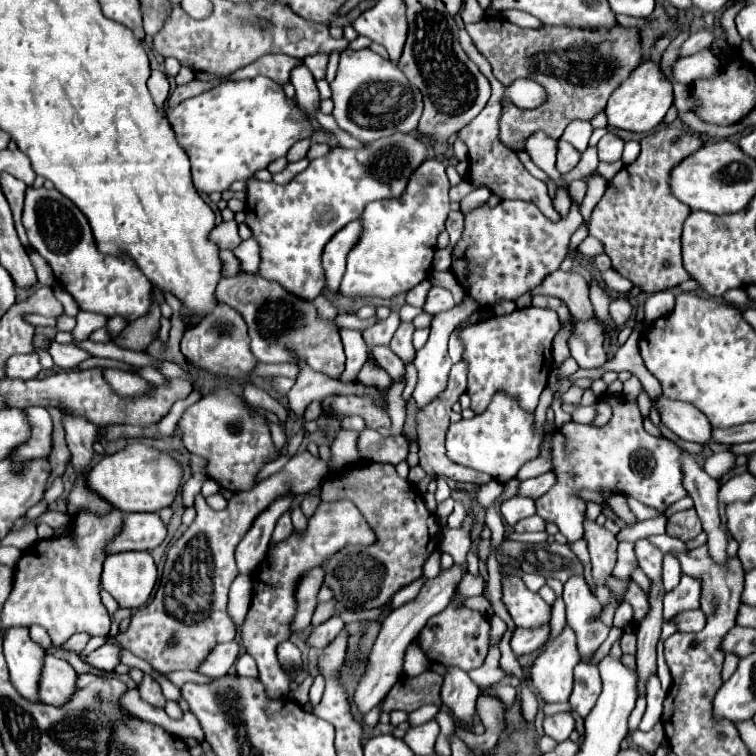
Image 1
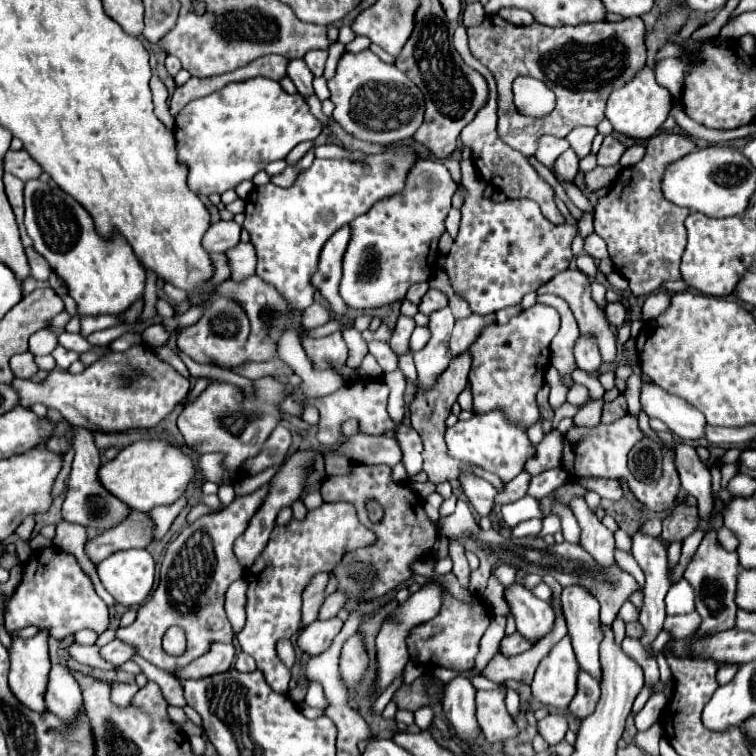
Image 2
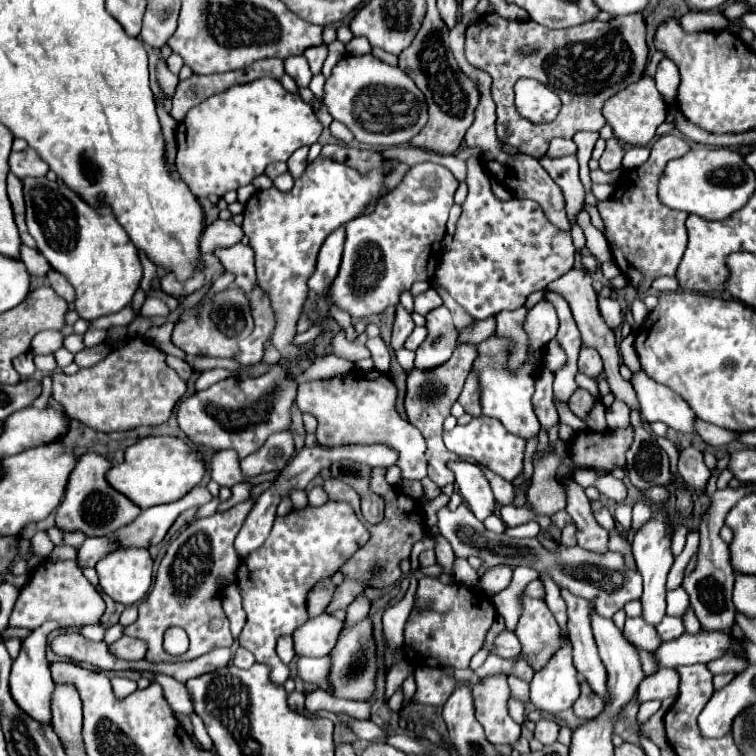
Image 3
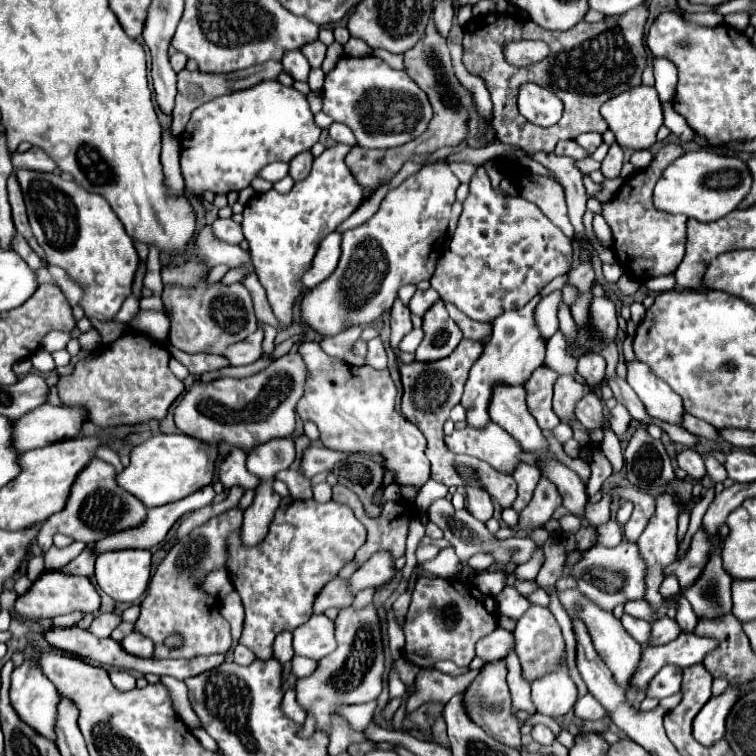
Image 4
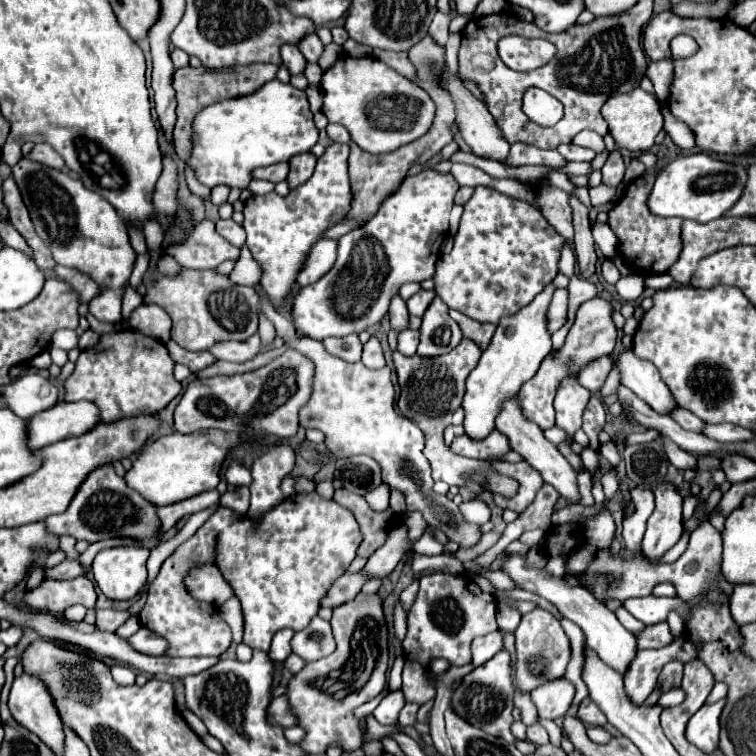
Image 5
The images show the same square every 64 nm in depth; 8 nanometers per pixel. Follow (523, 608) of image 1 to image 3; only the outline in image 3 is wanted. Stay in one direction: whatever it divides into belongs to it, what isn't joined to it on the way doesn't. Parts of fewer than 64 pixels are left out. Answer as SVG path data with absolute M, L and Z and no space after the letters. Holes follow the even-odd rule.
M522 596L522 616L514 634L522 644L522 656L534 672L542 670L548 660L562 648L560 626L544 600Z

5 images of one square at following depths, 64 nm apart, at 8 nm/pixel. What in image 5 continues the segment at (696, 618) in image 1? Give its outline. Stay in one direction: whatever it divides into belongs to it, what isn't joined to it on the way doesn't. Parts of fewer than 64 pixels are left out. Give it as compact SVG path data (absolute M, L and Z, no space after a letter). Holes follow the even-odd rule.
M660 622L654 626L646 626L644 630L636 632L636 644L638 650L648 650L648 648L664 648L672 642L672 634L668 628L668 622Z

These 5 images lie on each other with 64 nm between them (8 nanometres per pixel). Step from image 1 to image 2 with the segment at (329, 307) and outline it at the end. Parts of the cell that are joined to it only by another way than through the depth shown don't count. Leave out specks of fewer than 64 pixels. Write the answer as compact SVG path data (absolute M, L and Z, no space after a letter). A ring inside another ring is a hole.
M312 304L308 310L304 310L304 320L300 322L300 328L302 326L306 326L306 330L316 328L316 326L328 322L330 318L332 318L332 314L328 308L322 308L320 304Z

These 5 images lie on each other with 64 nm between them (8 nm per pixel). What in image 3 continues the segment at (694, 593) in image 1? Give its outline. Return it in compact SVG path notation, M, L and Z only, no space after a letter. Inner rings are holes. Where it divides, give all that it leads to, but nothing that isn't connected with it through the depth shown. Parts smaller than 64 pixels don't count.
M676 588L666 594L666 614L669 616L682 616L690 608L688 594L684 594L684 588Z

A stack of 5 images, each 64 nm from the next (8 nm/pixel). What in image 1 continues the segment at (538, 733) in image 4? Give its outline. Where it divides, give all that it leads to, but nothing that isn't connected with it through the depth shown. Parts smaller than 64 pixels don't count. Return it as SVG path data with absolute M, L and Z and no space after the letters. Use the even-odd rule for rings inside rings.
M560 712L560 714L544 718L544 734L554 738L556 742L568 740L572 730L574 730L574 720L572 720L570 712Z

